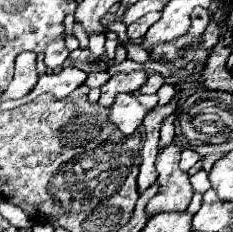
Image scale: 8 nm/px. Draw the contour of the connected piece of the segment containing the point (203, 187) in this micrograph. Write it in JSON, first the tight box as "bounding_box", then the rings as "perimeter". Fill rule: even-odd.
{"bounding_box":[191,170,209,192],"perimeter":[[[199,170],[197,174],[191,176],[191,184],[193,184],[193,190],[195,192],[207,192],[209,190],[209,180],[207,180],[207,172],[205,170]]]}

